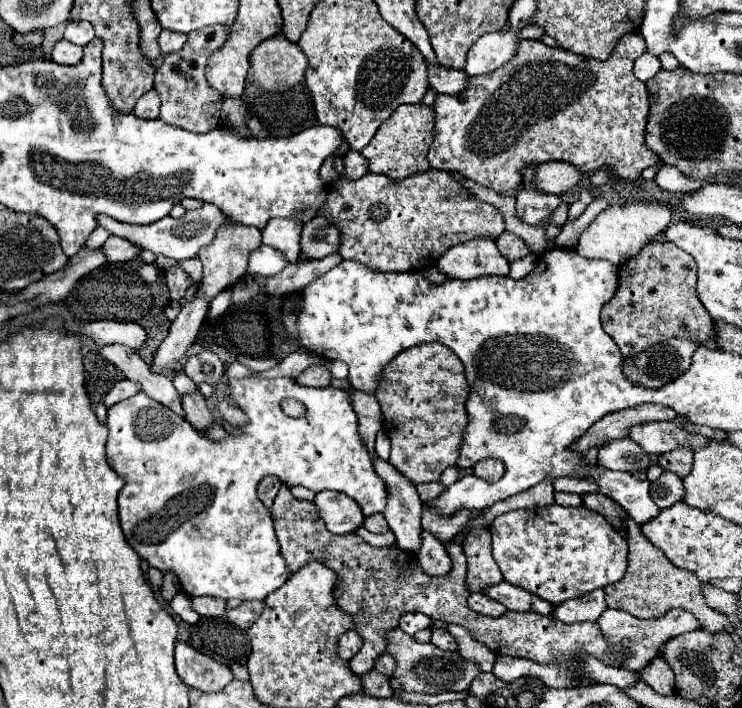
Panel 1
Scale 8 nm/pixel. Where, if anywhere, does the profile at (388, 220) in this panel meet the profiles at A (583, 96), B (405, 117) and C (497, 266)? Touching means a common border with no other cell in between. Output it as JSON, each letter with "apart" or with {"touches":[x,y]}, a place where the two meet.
{"A":{"touches":[440,169]},"B":{"touches":[398,179]},"C":{"touches":[462,243]}}

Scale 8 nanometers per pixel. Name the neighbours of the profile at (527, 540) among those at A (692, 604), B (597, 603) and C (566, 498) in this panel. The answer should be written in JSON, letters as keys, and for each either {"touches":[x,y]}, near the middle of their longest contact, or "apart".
{"A":{"touches":[626,564]},"B":{"touches":[580,595]},"C":{"touches":[566,506]}}

